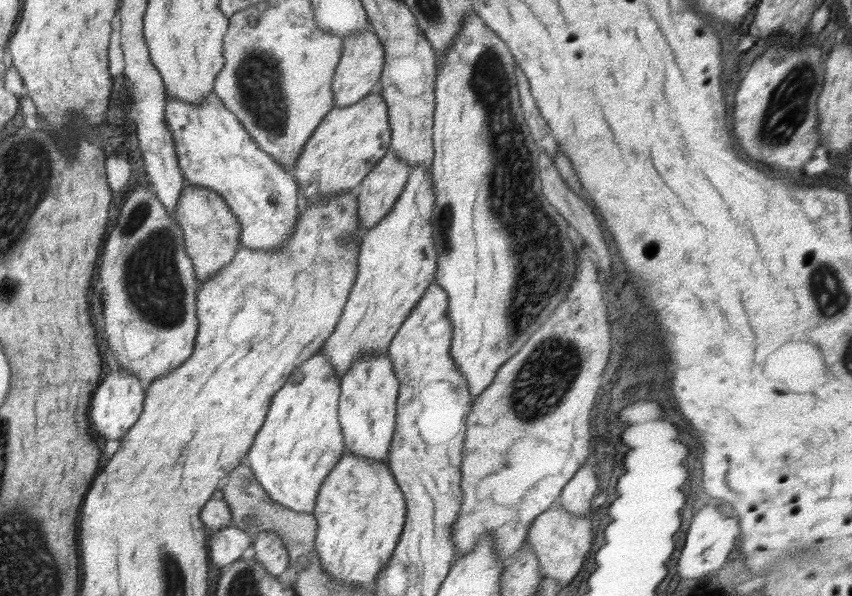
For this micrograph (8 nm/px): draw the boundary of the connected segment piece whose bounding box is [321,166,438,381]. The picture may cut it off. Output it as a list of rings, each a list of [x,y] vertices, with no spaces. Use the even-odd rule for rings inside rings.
[[[420,166],[412,168],[410,176],[398,200],[394,202],[392,210],[374,228],[370,228],[362,236],[358,256],[358,276],[348,300],[344,305],[340,319],[330,333],[330,337],[321,346],[322,354],[328,356],[330,366],[338,381],[352,368],[354,360],[362,358],[364,354],[384,354],[390,346],[400,325],[406,320],[410,311],[414,309],[420,297],[426,293],[426,288],[434,281],[438,270],[438,258],[434,252],[434,234],[430,217],[434,213],[434,190],[432,190],[432,170],[424,170]]]

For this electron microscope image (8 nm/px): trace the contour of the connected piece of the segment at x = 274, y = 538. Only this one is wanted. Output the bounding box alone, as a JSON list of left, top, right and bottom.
[249,530,289,576]

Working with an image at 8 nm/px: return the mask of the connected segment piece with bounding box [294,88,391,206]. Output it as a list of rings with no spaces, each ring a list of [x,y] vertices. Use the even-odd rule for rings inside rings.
[[[378,88],[353,105],[333,107],[308,138],[294,164],[297,186],[302,189],[307,206],[322,203],[324,197],[340,191],[358,188],[362,179],[389,151],[390,143],[388,107]]]

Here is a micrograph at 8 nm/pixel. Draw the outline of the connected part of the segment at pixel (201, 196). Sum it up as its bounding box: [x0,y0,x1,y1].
[173,186,242,284]

